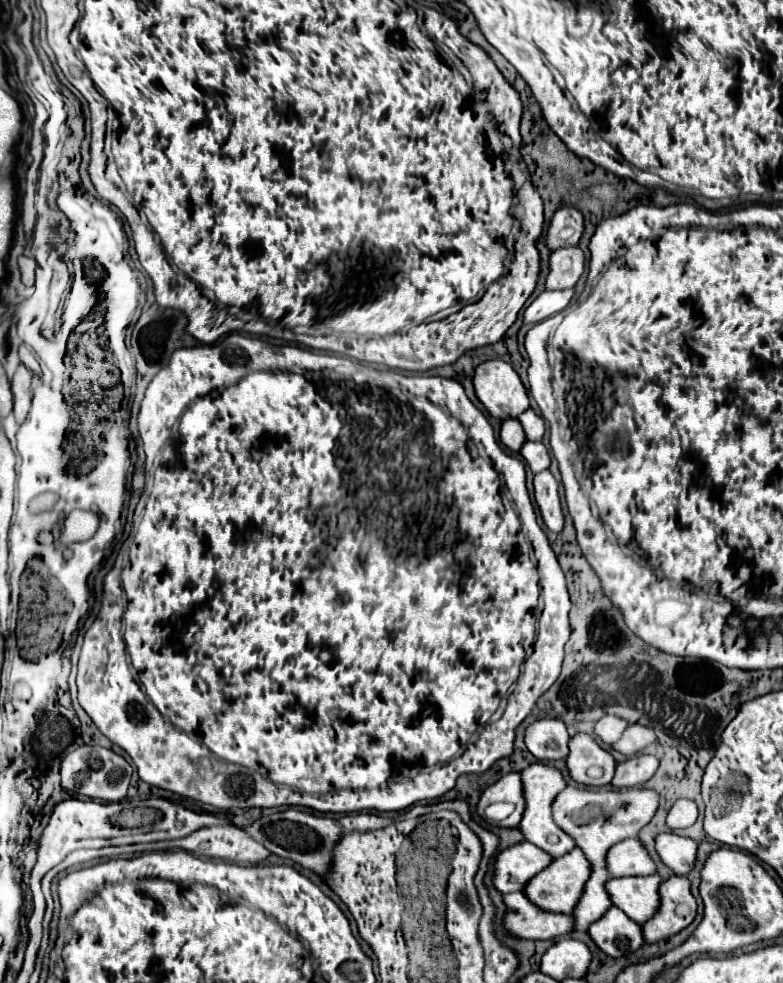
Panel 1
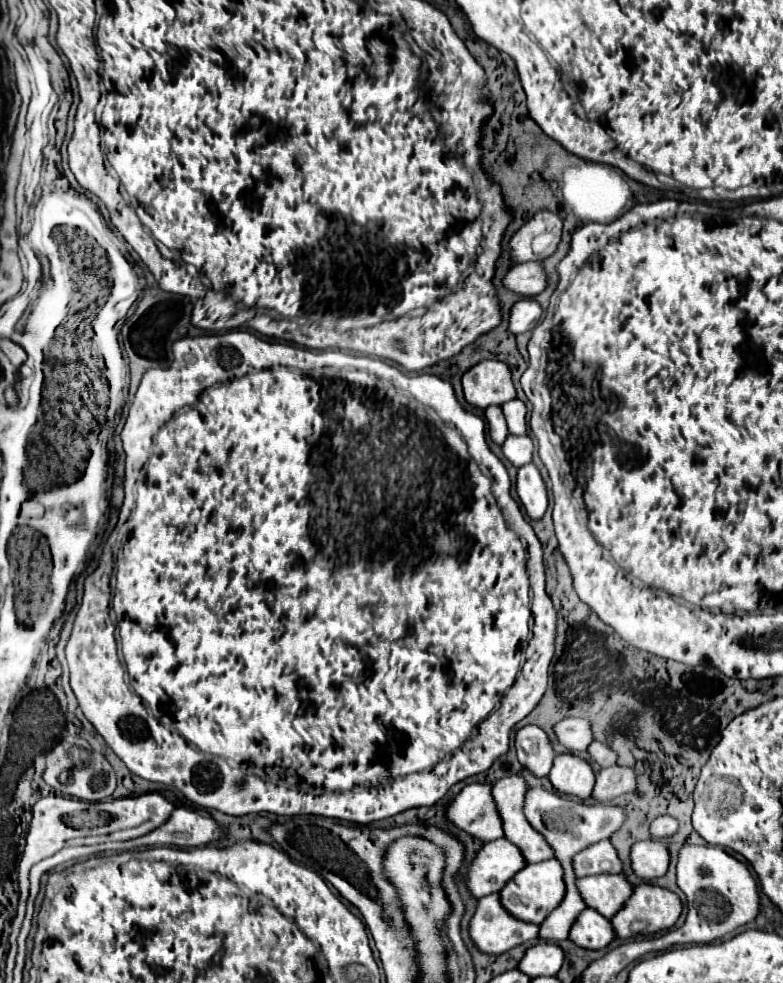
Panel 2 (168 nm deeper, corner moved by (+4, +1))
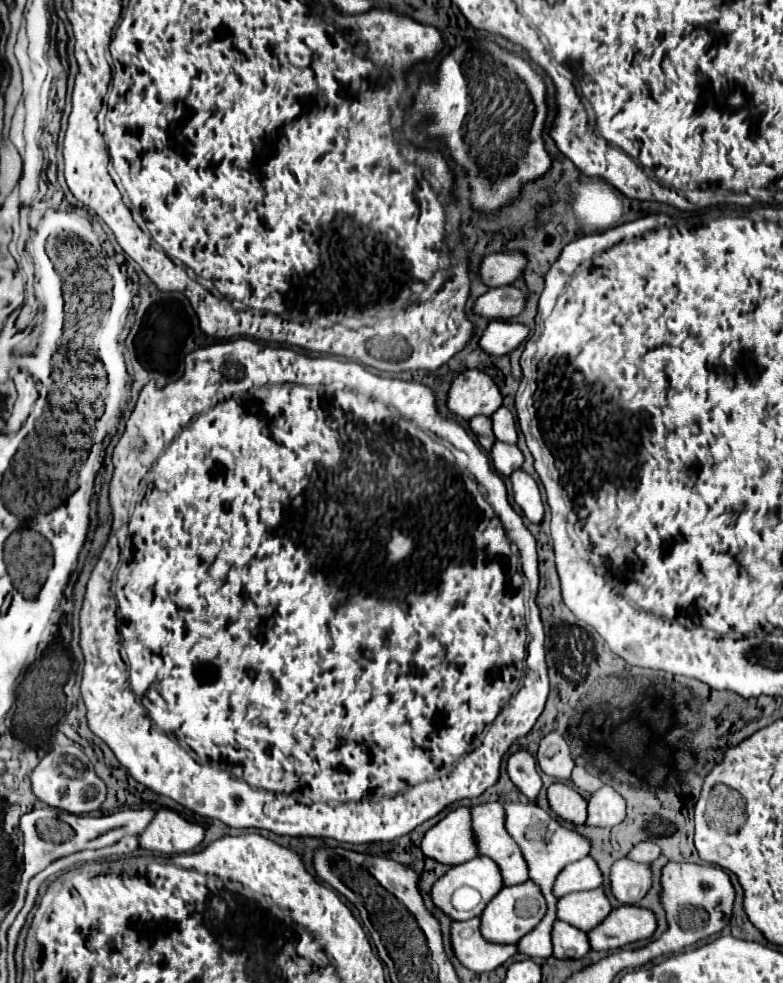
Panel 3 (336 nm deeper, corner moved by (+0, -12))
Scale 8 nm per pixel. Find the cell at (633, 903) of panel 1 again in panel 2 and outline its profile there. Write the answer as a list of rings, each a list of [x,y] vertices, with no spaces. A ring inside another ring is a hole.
[[[602,874],[580,878],[578,890],[582,890],[582,898],[586,898],[590,908],[612,918],[630,900],[634,884],[624,874]]]

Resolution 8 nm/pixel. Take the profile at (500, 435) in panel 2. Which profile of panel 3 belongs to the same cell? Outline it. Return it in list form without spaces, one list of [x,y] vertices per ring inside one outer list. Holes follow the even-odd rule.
[[[478,415],[478,417],[470,419],[470,429],[472,429],[472,433],[478,437],[478,443],[480,443],[486,451],[494,445],[496,437],[494,437],[494,431],[492,431],[492,423],[490,423],[490,419],[488,419],[486,415]]]

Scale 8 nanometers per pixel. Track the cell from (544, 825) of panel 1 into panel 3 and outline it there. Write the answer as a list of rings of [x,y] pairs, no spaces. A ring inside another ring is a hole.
[[[496,801],[470,807],[470,825],[478,855],[492,859],[498,865],[502,883],[520,885],[526,881],[526,863],[522,863],[522,853],[502,827],[502,803]]]

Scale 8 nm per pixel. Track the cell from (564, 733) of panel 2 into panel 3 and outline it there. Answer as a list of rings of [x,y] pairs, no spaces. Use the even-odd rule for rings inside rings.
[[[554,731],[542,737],[538,749],[538,767],[542,769],[542,773],[554,777],[558,783],[566,783],[570,779],[574,761],[564,735]]]

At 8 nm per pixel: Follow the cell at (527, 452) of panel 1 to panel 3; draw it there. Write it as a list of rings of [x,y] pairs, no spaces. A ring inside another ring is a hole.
[[[496,441],[490,449],[490,457],[492,457],[492,463],[496,467],[496,471],[500,475],[510,475],[512,471],[520,469],[524,457],[520,453],[520,449],[516,445],[506,445],[502,441]]]

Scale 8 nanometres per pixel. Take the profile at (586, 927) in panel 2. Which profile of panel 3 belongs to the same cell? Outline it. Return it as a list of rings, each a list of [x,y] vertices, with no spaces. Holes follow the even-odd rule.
[[[556,921],[552,925],[552,957],[556,959],[580,959],[590,951],[590,943],[584,931]]]

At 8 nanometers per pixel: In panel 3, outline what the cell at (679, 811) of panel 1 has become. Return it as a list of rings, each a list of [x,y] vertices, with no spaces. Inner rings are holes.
[[[646,839],[634,847],[626,857],[632,859],[634,863],[652,863],[660,855],[660,847],[656,845],[654,839]]]

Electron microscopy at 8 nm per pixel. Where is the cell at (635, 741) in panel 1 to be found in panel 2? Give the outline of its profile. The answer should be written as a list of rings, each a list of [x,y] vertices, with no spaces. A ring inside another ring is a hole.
[[[598,740],[588,746],[588,752],[592,756],[592,762],[598,762],[602,766],[612,766],[612,764],[616,764],[616,758],[618,758],[618,754],[612,746],[598,742]]]

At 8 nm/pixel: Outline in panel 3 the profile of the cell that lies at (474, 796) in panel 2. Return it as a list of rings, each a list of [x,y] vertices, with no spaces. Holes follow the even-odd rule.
[[[458,807],[428,829],[420,843],[420,851],[424,857],[444,865],[460,865],[478,857],[478,851],[474,853],[474,839],[470,835],[470,809]]]

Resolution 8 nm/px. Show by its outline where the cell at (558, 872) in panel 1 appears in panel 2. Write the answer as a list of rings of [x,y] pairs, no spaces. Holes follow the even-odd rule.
[[[556,858],[538,862],[538,864],[528,864],[526,868],[522,868],[522,872],[518,872],[518,876],[514,876],[500,890],[500,898],[506,910],[510,910],[510,914],[514,914],[516,918],[522,918],[524,922],[534,922],[534,924],[542,924],[544,918],[558,908],[564,894],[566,894],[564,870]]]

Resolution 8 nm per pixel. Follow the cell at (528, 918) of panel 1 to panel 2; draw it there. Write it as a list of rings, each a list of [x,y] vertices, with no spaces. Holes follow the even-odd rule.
[[[500,894],[478,900],[478,910],[470,922],[470,936],[486,954],[502,954],[526,940],[538,938],[538,924],[514,918],[500,902]]]

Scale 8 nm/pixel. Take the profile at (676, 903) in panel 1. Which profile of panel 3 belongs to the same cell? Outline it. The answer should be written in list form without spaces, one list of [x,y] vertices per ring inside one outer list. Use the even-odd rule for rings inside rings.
[[[622,905],[614,909],[600,925],[588,931],[590,949],[610,951],[628,943],[648,939],[656,931],[656,917],[648,909]]]

